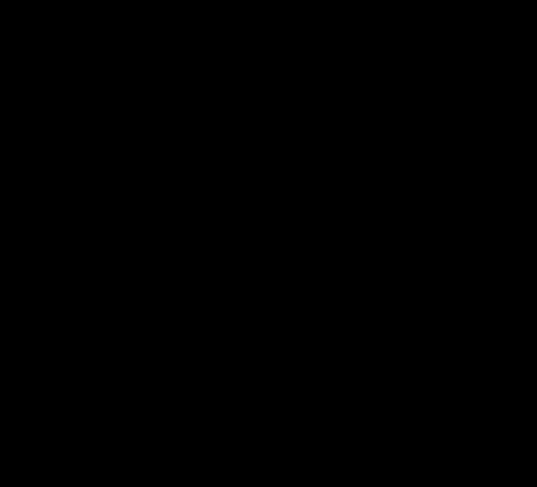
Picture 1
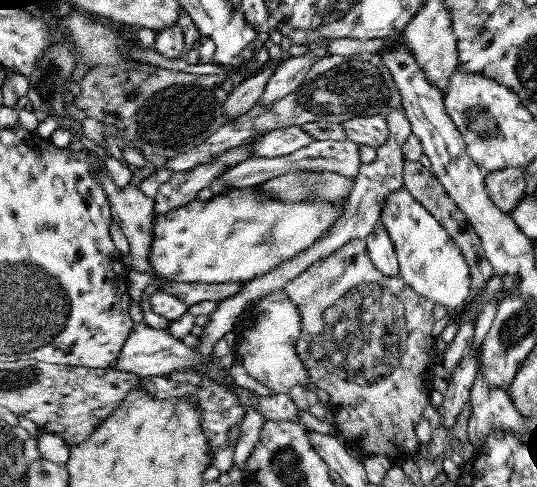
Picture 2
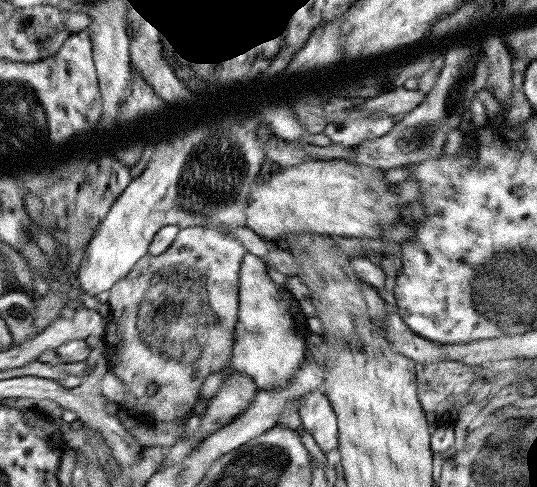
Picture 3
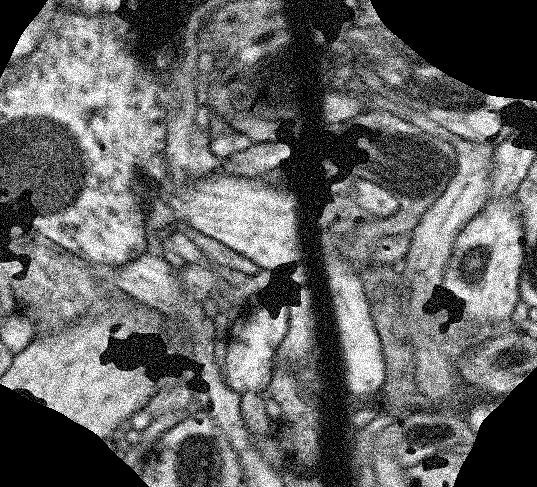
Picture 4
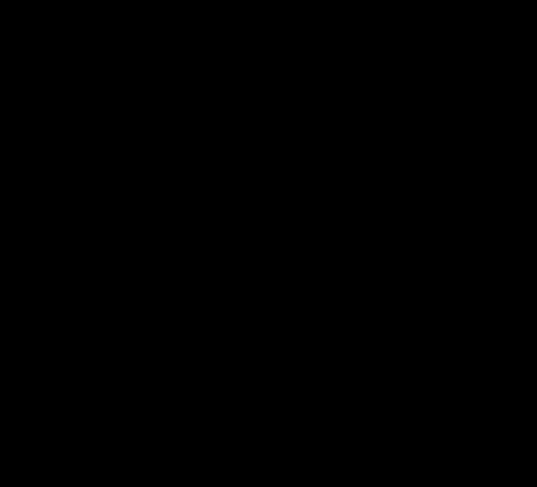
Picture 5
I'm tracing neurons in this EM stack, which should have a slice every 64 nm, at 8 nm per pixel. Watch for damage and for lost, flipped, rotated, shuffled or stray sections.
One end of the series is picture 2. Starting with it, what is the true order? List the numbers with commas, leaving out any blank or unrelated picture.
2, 4, 3

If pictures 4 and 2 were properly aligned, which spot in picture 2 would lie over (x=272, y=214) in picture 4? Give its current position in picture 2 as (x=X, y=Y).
(x=227, y=226)

